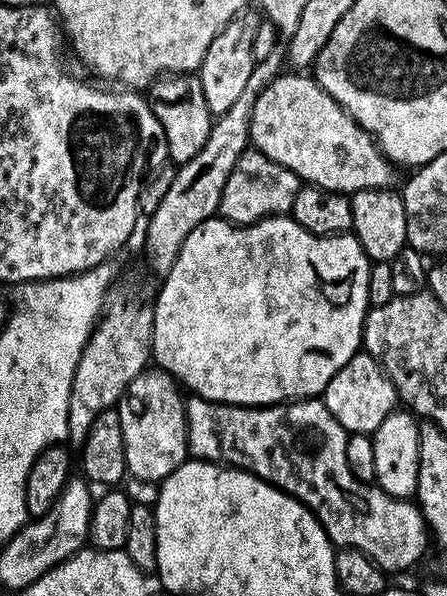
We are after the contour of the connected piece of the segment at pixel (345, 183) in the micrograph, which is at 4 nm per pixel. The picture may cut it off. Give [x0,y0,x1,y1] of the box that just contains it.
[250,71,395,195]

